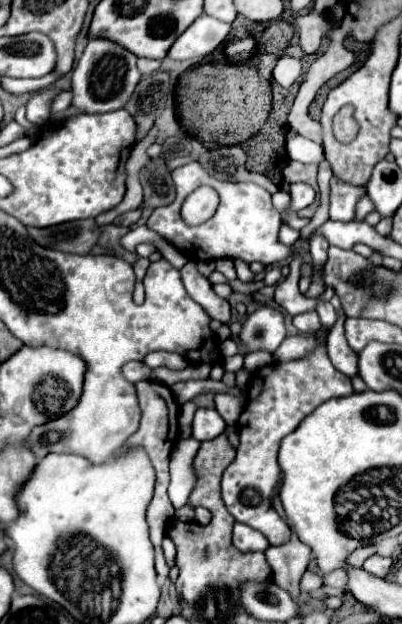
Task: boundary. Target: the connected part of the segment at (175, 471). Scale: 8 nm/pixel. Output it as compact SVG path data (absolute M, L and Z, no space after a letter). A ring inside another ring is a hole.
M192 437L180 439L172 449L170 459L170 487L168 497L174 509L188 505L188 497L196 485L196 471L194 471L194 457L200 447L200 442Z

